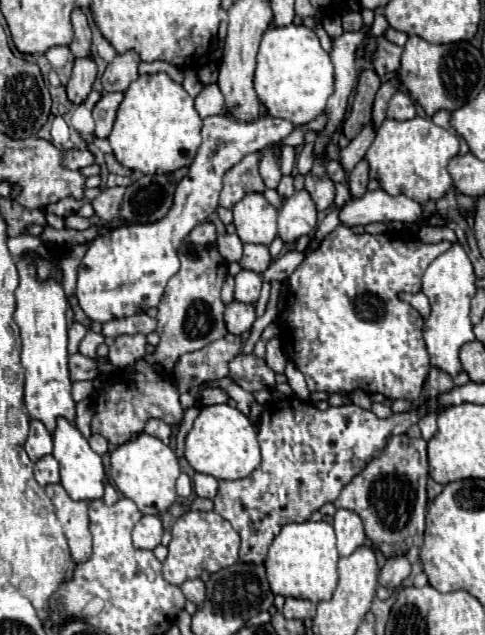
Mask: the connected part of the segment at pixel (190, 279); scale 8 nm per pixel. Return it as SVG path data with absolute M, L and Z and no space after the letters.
M200 223L184 241L178 251L182 267L168 281L164 297L158 305L158 335L160 343L154 355L146 355L144 359L152 363L158 371L170 373L180 355L188 351L198 351L204 345L222 339L228 331L224 325L224 303L220 299L222 283L228 275L228 261L218 253L216 247L216 227L212 223Z

